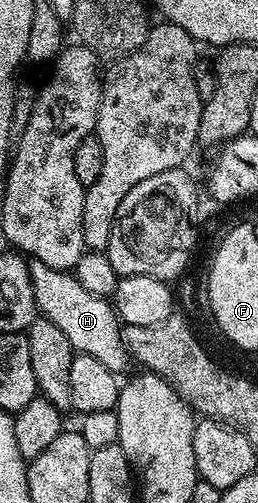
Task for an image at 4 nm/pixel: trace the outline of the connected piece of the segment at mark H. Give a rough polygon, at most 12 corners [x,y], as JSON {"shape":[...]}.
{"shape":[[29,262],[41,316],[75,353],[122,375],[132,358],[111,302],[73,272]]}

